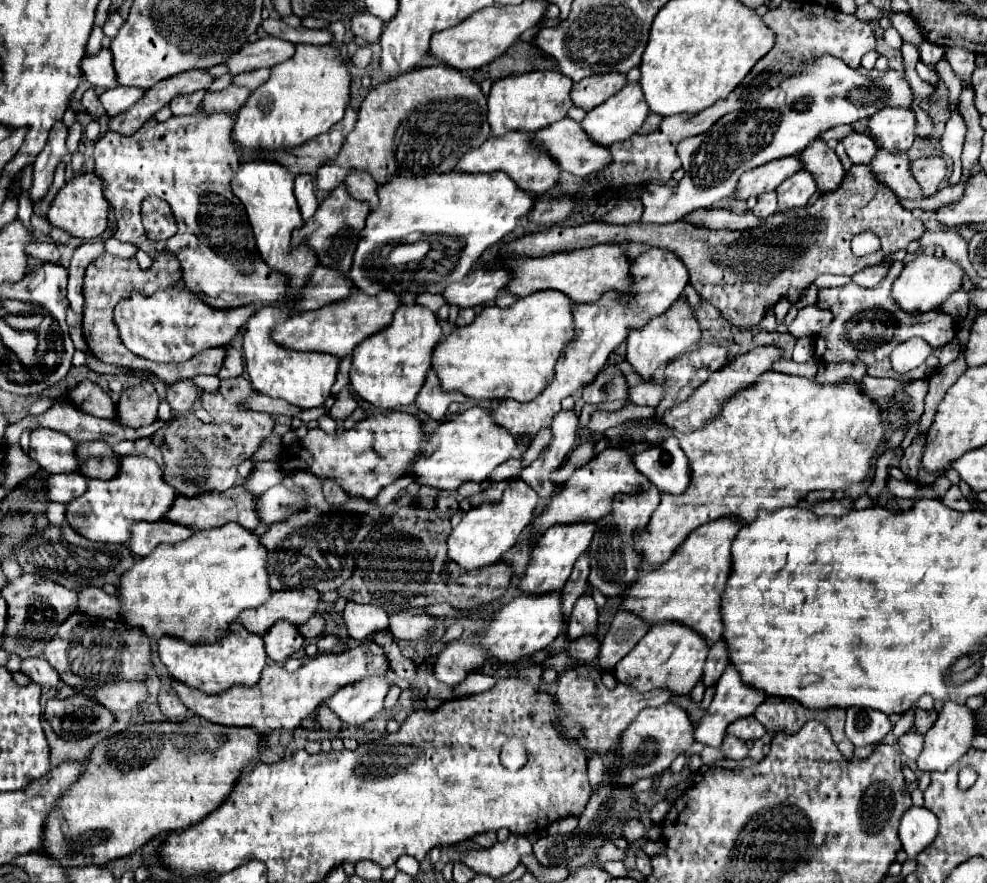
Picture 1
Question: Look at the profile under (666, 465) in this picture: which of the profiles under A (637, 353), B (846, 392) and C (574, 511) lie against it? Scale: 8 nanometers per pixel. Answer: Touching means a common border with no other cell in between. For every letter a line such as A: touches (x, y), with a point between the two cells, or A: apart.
A: apart
B: touches (688, 465)
C: touches (638, 470)

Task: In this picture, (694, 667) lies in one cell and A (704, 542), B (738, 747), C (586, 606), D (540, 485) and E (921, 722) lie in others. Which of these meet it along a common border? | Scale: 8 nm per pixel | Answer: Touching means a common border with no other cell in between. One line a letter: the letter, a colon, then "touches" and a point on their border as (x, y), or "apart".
A: touches (685, 626)
B: apart
C: apart
D: apart
E: apart

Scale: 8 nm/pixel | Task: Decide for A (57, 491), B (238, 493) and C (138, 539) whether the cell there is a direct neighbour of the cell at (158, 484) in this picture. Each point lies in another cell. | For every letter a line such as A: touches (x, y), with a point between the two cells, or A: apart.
A: touches (80, 494)
B: touches (169, 507)
C: touches (140, 521)

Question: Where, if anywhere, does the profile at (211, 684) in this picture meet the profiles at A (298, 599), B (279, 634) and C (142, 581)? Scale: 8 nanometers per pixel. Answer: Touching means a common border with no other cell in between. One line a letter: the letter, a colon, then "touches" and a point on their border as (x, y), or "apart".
A: touches (248, 630)
B: touches (264, 648)
C: touches (198, 643)

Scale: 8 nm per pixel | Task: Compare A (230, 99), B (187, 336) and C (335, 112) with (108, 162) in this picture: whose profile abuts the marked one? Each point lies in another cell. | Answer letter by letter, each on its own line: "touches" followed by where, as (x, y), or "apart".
A: touches (216, 112)
B: touches (230, 308)
C: touches (232, 133)

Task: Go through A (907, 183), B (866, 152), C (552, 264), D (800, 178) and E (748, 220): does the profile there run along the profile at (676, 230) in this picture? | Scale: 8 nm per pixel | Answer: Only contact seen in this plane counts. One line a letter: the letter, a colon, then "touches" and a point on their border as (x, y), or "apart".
A: touches (882, 184)
B: touches (859, 164)
C: touches (560, 252)
D: touches (797, 208)
E: touches (717, 229)

